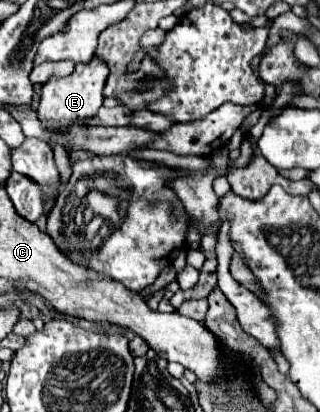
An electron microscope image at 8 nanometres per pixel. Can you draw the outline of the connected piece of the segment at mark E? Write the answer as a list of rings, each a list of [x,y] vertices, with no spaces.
[[[94,57],[88,65],[78,63],[70,77],[50,79],[42,87],[42,97],[40,97],[40,107],[38,107],[38,117],[40,117],[42,127],[46,131],[62,133],[64,129],[68,129],[72,125],[88,125],[88,121],[92,117],[96,117],[98,109],[102,107],[102,101],[104,101],[102,89],[104,89],[106,77],[108,77],[106,63],[102,63],[98,57]]]

